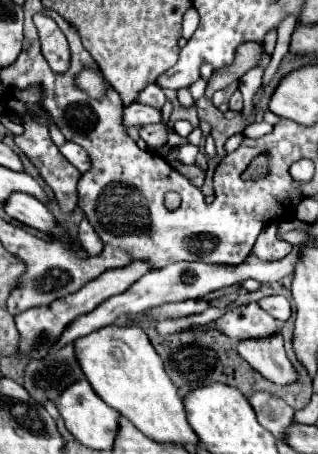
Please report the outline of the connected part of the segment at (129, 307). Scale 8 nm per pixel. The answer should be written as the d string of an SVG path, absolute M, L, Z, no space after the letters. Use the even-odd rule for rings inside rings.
M293 246L293 250L285 258L273 260L273 262L247 258L247 262L243 262L239 266L233 266L233 268L215 268L215 266L205 264L205 262L177 262L177 264L169 264L169 266L165 266L161 270L151 270L149 274L139 278L133 286L129 286L123 294L111 296L103 304L99 304L95 310L91 310L89 314L77 316L63 330L63 334L59 336L55 346L57 348L67 346L69 342L75 342L77 338L81 338L85 334L91 334L91 332L95 332L95 330L99 330L103 326L113 324L123 314L141 314L141 312L145 312L145 310L149 310L153 306L161 306L165 302L175 302L175 300L185 300L185 298L203 298L203 296L207 296L213 290L219 290L219 288L231 286L231 284L239 284L239 282L243 282L247 278L253 278L253 280L259 280L259 282L281 280L283 276L293 274L295 264L299 262L299 258L301 258L301 246Z

